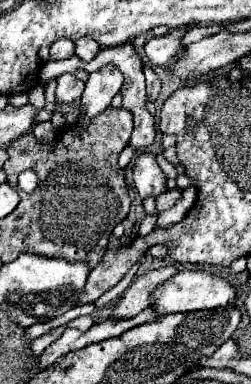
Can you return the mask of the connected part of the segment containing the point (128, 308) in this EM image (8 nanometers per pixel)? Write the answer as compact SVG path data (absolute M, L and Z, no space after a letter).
M166 266L166 268L158 268L158 270L150 270L142 276L138 276L132 286L124 292L124 296L120 298L120 302L114 306L110 318L112 320L124 320L124 318L132 318L138 312L146 310L150 306L150 294L156 286L160 286L162 282L166 282L172 274L176 274L174 266Z

